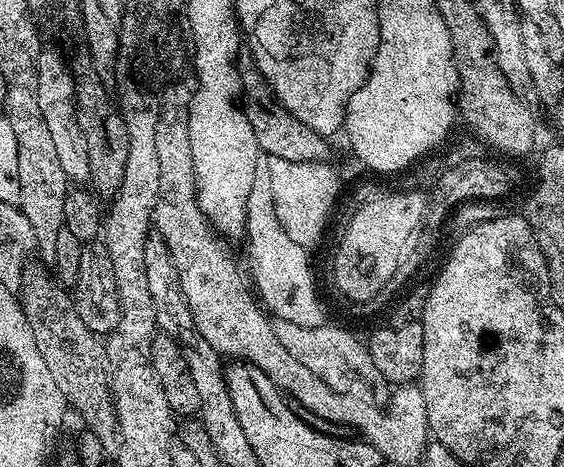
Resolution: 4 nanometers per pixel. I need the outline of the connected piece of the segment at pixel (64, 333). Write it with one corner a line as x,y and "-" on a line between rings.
31,258
23,266
19,299
23,314
27,314
31,334
35,334
35,346
39,346
39,355
43,357
43,362
47,365
55,386
59,386
59,394
63,394
66,405
72,411
74,408
81,415
81,420
85,423
84,427
88,432
95,434
95,438
102,440
106,446
112,445
117,439
117,415
109,385
109,363
102,337
98,333
87,330
87,326
83,326
83,318
79,318
79,314
73,308
72,295
57,283
50,269
38,259

